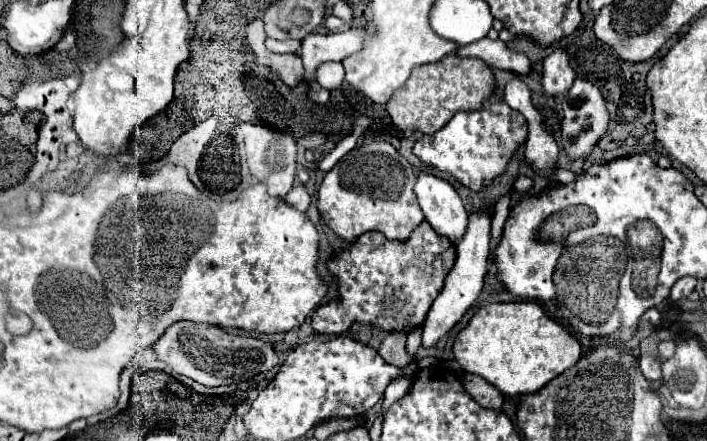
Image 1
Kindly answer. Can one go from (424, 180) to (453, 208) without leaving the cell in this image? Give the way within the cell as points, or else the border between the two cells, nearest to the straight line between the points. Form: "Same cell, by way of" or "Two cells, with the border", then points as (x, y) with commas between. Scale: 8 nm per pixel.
Same cell, by way of (437, 185)

